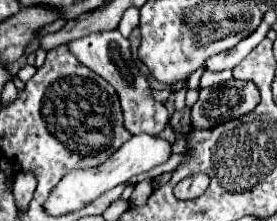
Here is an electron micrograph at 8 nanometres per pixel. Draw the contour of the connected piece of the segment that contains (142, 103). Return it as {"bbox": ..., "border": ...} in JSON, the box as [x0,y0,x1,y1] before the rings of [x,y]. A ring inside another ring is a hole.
{"bbox":[68,30,170,136],"border":[[[118,30],[92,32],[80,40],[70,42],[68,48],[84,66],[88,66],[92,72],[96,72],[98,76],[102,76],[106,82],[110,82],[114,86],[114,90],[118,92],[118,98],[122,102],[124,126],[130,134],[158,136],[166,128],[166,124],[170,120],[170,112],[162,102],[154,100],[150,82],[146,80],[146,76],[140,74],[136,62],[132,60],[128,38],[124,38]]]}

